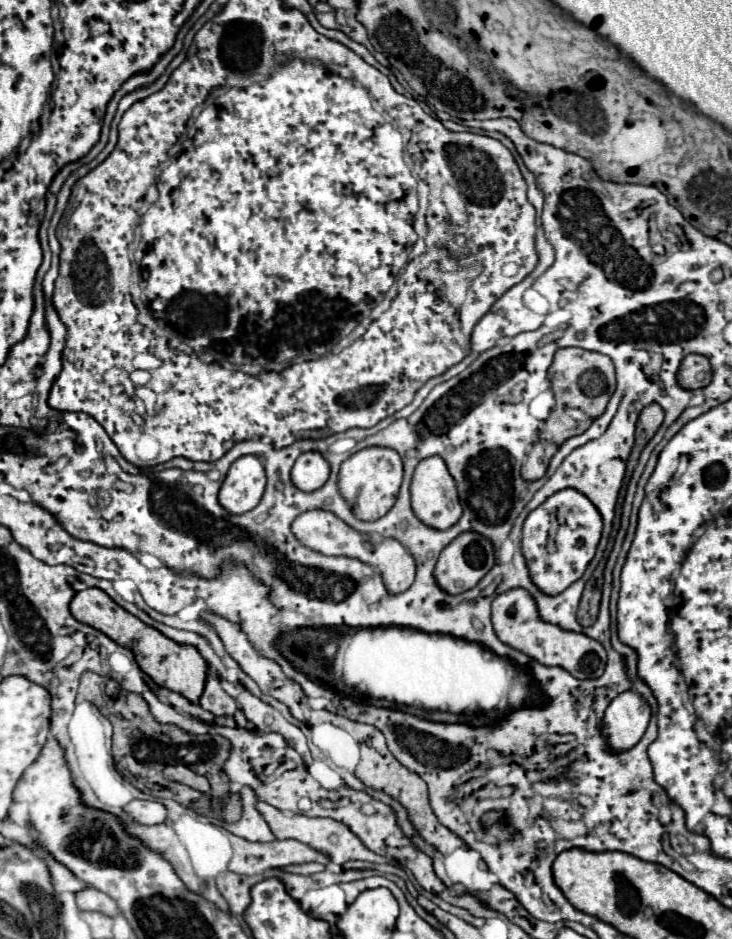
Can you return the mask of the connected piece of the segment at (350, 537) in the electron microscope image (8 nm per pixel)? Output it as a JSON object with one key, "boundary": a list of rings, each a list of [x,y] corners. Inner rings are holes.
{"boundary":[[[308,510],[302,512],[294,524],[292,524],[292,532],[298,536],[298,540],[302,544],[306,544],[308,548],[322,552],[326,556],[350,556],[350,558],[358,558],[374,568],[380,570],[386,588],[392,594],[404,592],[406,588],[410,588],[410,584],[414,582],[414,572],[416,572],[416,562],[412,558],[412,554],[394,538],[384,538],[380,544],[370,542],[368,534],[362,534],[358,530],[354,530],[352,526],[348,526],[346,522],[342,522],[336,514],[328,512],[328,510]]]}

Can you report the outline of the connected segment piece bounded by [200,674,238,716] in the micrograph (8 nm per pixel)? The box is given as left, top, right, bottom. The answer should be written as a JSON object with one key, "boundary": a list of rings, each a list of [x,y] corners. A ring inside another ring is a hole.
{"boundary":[[[208,674],[204,694],[200,696],[200,706],[216,716],[232,716],[238,710],[236,700],[222,690],[220,680],[212,674]]]}

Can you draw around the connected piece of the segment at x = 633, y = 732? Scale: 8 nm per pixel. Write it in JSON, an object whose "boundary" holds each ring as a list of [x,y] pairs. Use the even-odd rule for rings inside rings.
{"boundary":[[[626,690],[626,692],[618,694],[606,708],[606,732],[610,732],[610,744],[614,744],[614,748],[618,748],[618,752],[622,752],[622,748],[632,748],[642,738],[642,734],[650,722],[650,714],[652,714],[650,704],[638,692]]]}

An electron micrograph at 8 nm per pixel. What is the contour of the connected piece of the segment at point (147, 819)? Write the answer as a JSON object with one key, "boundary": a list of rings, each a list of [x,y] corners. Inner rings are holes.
{"boundary":[[[132,800],[124,810],[140,824],[162,824],[166,822],[166,806],[156,800]]]}

